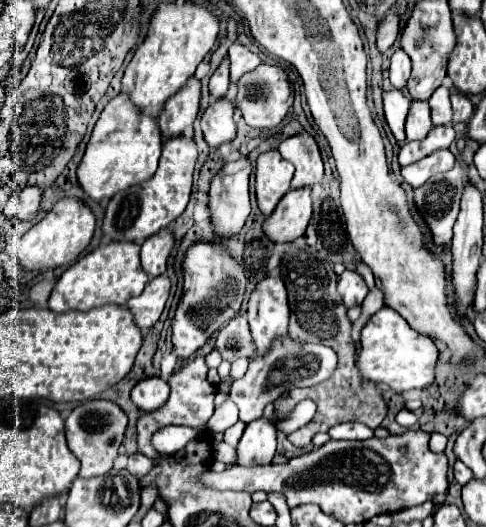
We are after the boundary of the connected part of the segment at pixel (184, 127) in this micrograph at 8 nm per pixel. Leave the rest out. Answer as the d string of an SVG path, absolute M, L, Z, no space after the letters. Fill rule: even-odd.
M196 77L188 79L188 85L176 93L176 97L170 97L164 103L164 109L160 111L158 125L162 129L164 139L186 135L192 129L192 123L198 115L198 101L200 101L200 81Z

